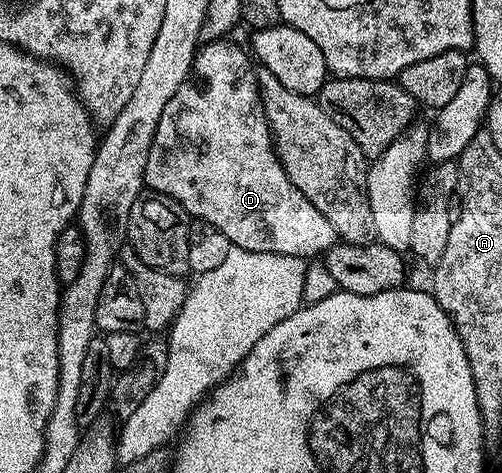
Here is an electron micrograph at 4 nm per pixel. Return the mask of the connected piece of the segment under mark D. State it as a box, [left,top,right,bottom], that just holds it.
[143,40,337,260]

